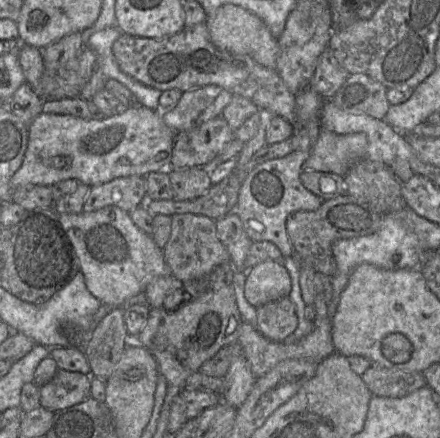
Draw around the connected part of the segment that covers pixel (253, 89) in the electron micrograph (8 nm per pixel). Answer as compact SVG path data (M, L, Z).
M199 23L191 28L162 39L136 37L124 34L113 44L113 55L119 68L137 81L160 91L178 89L182 92L209 85L220 86L233 96L251 100L260 110L267 110L273 115L289 120L296 127L296 95L285 85L276 69L267 68L246 55L231 54L216 47L209 36L206 23Z

